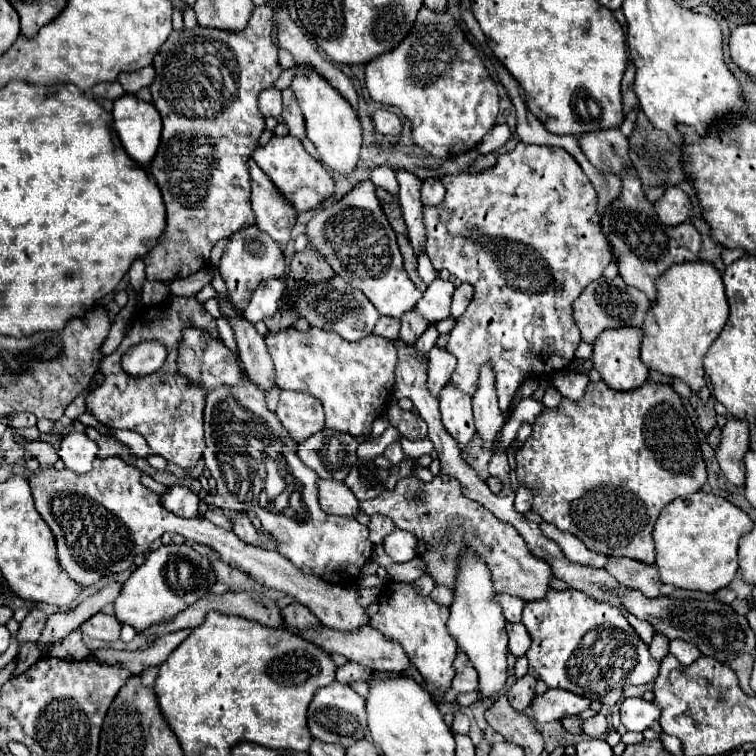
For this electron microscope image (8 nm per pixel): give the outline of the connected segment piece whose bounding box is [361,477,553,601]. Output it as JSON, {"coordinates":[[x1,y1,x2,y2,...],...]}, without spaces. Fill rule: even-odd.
{"coordinates":[[417,477,399,479,395,491,385,491,375,499,363,501,361,509,367,515,387,515,395,521,397,529,413,533,419,541,417,553,427,563,431,577,439,585,453,587,457,553,463,547,473,547,487,563,497,593,509,593,521,597,523,601,541,601,551,591,553,571,549,565,529,553,517,529,497,519,481,503,467,499,461,493,459,481,453,477,435,477,429,483,423,483],[409,493,417,493,417,497,409,497]]}

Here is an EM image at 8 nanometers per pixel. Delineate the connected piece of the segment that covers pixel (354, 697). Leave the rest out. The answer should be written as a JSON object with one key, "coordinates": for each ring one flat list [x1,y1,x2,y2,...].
{"coordinates":[[333,681,331,685,317,689,307,709,307,725,313,739,319,739,323,743,339,743,343,747,351,747,355,741,367,737,365,699,357,695,349,685]]}

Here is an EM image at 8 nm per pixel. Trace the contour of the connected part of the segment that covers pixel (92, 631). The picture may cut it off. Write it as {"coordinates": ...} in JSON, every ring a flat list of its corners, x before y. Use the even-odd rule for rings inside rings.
{"coordinates":[[97,613,89,621,85,621,85,625,81,625,81,633,107,643,117,641,119,631,121,631,121,625,117,623,117,619,113,615,103,615,103,613]]}

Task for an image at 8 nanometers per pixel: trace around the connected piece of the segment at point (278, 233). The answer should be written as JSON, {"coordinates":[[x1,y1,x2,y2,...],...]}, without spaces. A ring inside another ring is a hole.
{"coordinates":[[249,159,251,173,251,205,257,217,257,227,265,231,273,241,277,241,279,249,287,249,291,239,291,229,295,225,297,213,293,207,277,193,269,177,257,167,253,159]]}

